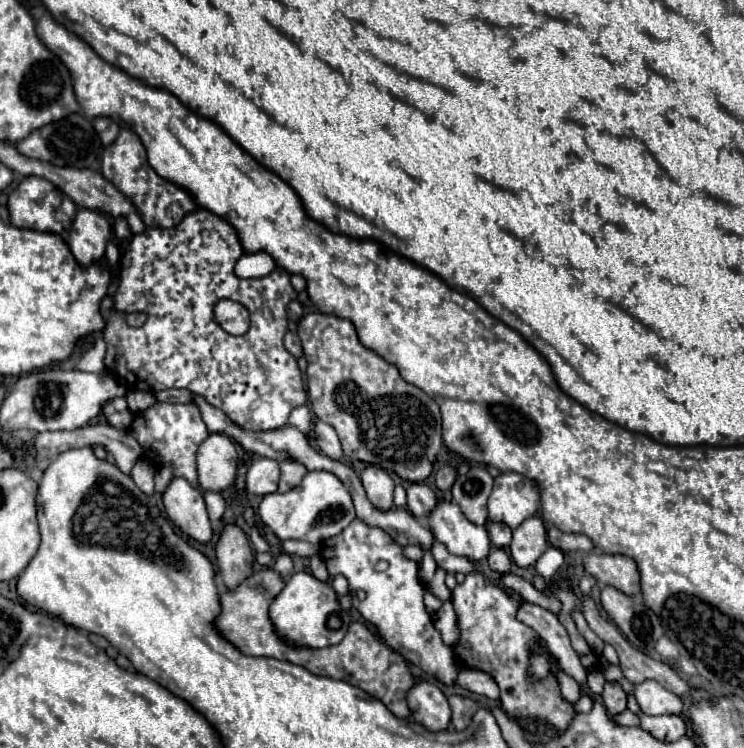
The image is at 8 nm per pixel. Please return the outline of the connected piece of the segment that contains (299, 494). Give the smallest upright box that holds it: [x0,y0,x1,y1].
[260,470,354,544]

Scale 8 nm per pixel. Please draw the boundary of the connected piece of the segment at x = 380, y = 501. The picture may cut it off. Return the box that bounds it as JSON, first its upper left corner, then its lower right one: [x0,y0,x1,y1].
[360,466,394,510]

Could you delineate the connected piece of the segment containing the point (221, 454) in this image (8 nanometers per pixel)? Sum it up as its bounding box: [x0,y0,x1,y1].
[196,434,238,492]

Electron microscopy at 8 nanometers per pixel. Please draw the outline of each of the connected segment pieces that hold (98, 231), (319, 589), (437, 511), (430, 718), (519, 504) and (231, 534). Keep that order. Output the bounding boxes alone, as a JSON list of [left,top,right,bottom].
[[66,208,112,268],[268,572,350,648],[428,500,492,562],[408,680,450,732],[488,472,540,530],[216,524,254,588]]

